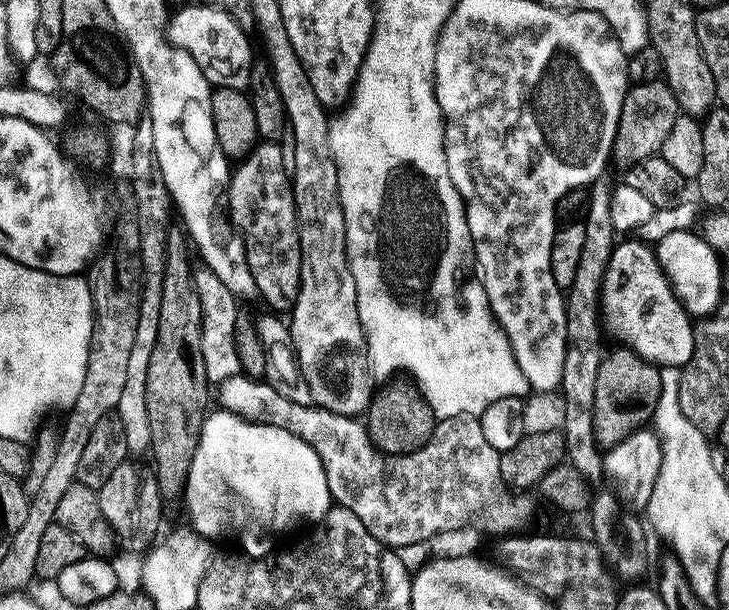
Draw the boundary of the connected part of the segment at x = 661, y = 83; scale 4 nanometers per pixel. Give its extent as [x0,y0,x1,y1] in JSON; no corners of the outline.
[611,79,682,170]

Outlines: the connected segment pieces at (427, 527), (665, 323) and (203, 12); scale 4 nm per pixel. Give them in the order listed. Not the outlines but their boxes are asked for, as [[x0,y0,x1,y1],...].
[[219,375,456,550],[600,238,696,368],[170,3,254,89]]

